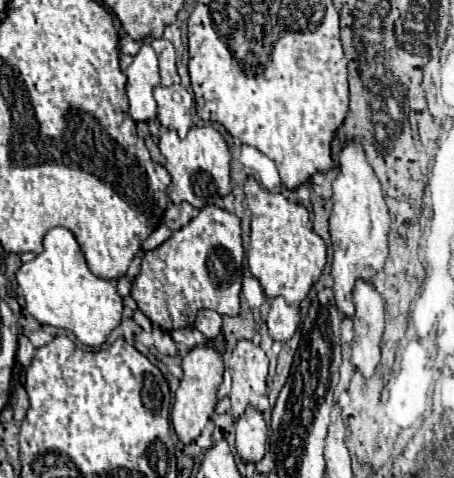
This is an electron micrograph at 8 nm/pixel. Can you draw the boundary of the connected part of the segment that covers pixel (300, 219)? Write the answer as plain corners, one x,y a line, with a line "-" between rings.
254,178
246,180
244,192
252,212
252,234
246,252
250,272
268,298
284,296
286,304
298,308
326,266
324,240
312,230
308,210
302,204
292,204
282,194
260,188

